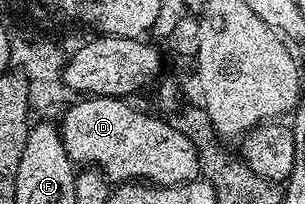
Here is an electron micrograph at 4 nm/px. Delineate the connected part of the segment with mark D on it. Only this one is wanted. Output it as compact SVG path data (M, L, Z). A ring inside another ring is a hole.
M83 97L75 101L65 111L66 114L60 121L62 131L62 143L66 149L66 155L79 167L94 167L102 171L111 183L130 184L135 180L141 180L146 184L156 186L185 186L193 182L200 174L200 160L198 149L180 132L180 128L173 121L165 122L154 114L145 114L133 106L133 101L125 98L95 98Z

